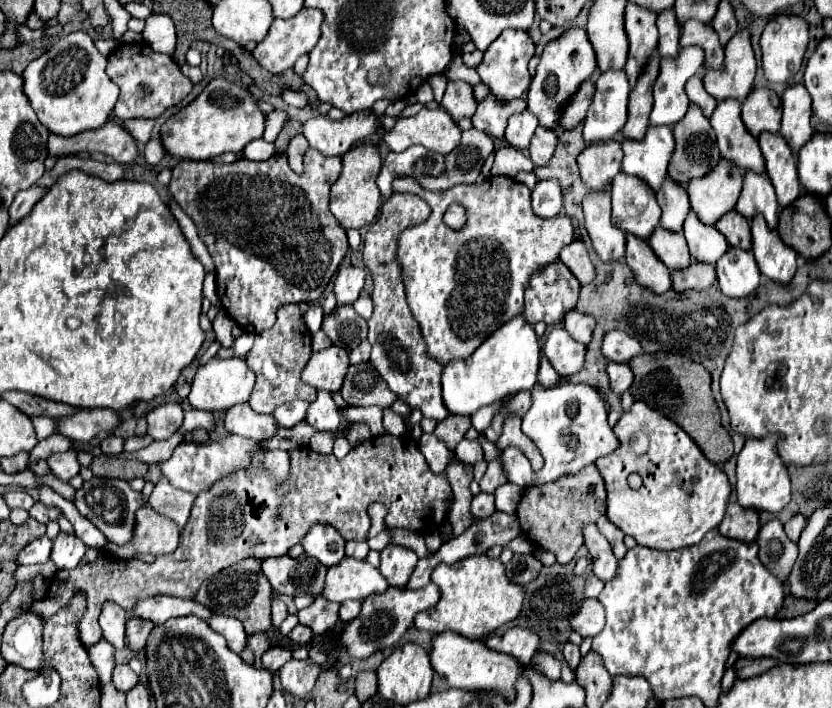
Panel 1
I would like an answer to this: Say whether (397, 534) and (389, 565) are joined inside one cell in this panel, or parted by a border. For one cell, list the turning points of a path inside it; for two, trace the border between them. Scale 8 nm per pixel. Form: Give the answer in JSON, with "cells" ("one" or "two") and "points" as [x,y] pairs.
{"cells":"two","points":[[391,543],[395,543],[396,545],[401,545],[402,547],[409,547],[410,549],[413,549],[419,558]]}

